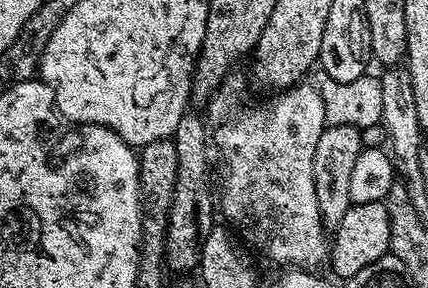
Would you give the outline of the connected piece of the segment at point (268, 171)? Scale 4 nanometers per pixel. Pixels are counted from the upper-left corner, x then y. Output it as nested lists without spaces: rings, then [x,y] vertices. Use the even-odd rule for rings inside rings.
[[[234,77],[224,79],[208,103],[208,110],[214,113],[214,122],[218,125],[212,130],[212,146],[217,157],[218,154],[222,157],[222,174],[226,177],[222,182],[222,194],[220,190],[221,217],[223,214],[237,237],[259,255],[262,253],[274,262],[283,262],[286,268],[317,271],[317,266],[327,261],[330,252],[328,228],[322,223],[320,204],[316,204],[316,184],[312,176],[316,144],[327,127],[324,101],[317,85],[299,84],[275,93],[267,106],[241,106],[242,82]]]

